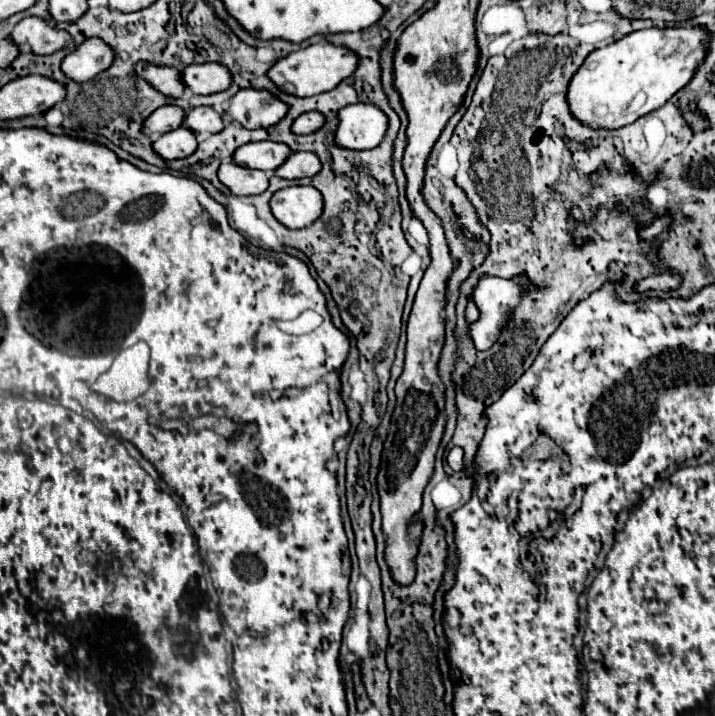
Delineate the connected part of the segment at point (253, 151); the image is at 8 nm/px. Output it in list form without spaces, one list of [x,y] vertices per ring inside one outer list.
[[[257,141],[257,143],[247,143],[239,147],[233,155],[233,161],[249,169],[261,169],[265,173],[271,173],[277,167],[281,167],[289,155],[291,155],[291,149],[285,143]]]

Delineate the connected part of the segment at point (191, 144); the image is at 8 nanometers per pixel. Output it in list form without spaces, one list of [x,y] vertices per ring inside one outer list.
[[[177,127],[175,131],[163,133],[155,143],[153,149],[163,157],[163,159],[183,159],[191,153],[195,153],[197,147],[197,137],[193,131],[187,131],[187,127]]]

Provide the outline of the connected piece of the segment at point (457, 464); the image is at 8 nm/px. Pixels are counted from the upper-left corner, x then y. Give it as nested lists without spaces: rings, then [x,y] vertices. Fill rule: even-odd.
[[[453,447],[447,455],[447,463],[453,471],[463,471],[465,463],[463,463],[463,449],[461,447]]]

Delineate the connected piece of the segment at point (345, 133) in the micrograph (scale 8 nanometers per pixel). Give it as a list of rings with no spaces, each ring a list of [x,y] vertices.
[[[373,103],[347,105],[339,111],[335,141],[345,149],[373,149],[383,141],[387,127],[387,115],[383,115]]]

